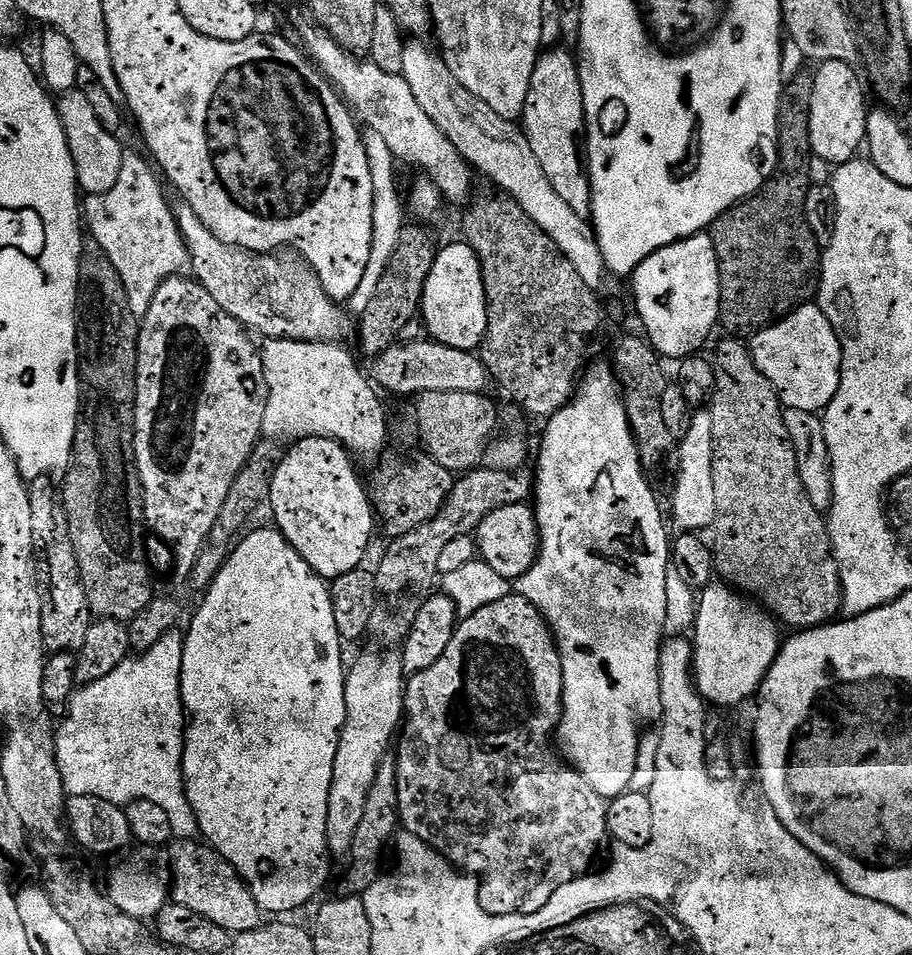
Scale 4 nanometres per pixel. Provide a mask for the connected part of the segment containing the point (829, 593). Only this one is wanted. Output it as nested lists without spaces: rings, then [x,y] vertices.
[[[736,338],[724,339],[728,340],[722,341],[710,356],[714,366],[714,394],[710,401],[716,511],[710,532],[714,572],[724,579],[721,581],[725,585],[751,598],[781,625],[789,624],[792,630],[818,628],[833,621],[844,602],[840,567],[832,552],[828,526],[825,517],[806,498],[802,478],[798,478],[798,464],[784,425],[784,408],[775,388],[758,370],[747,343]]]

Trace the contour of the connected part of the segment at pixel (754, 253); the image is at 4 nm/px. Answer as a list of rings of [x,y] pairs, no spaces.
[[[801,71],[791,77],[780,89],[778,118],[776,119],[776,169],[752,196],[747,196],[733,208],[727,208],[715,222],[710,235],[720,267],[720,323],[725,333],[736,338],[751,338],[756,333],[775,324],[777,320],[815,301],[820,291],[820,262],[822,245],[814,238],[810,222],[806,222],[806,194],[810,183],[808,165],[812,156],[810,142],[810,102],[812,101],[812,76]]]

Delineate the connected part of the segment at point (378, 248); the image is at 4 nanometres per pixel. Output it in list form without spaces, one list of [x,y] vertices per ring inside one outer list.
[[[365,127],[362,132],[364,138],[364,149],[366,150],[366,158],[370,162],[370,178],[374,186],[374,230],[372,231],[372,249],[370,250],[370,262],[366,266],[366,274],[362,278],[362,282],[358,286],[358,290],[353,294],[351,303],[356,304],[356,308],[363,310],[368,299],[374,294],[374,290],[378,286],[378,282],[382,278],[382,274],[388,265],[388,259],[394,254],[396,243],[400,240],[402,224],[392,220],[400,212],[400,204],[402,208],[402,196],[396,193],[396,172],[398,161],[392,155],[390,146],[386,146],[386,141],[378,135],[378,130]]]

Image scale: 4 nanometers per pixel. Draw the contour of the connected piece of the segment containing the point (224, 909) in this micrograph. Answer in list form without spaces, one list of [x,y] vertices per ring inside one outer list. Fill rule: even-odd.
[[[177,839],[167,845],[168,864],[172,867],[172,880],[170,876],[170,900],[178,906],[186,906],[186,910],[194,910],[194,914],[202,914],[202,918],[210,918],[214,926],[222,926],[230,934],[249,932],[259,928],[262,923],[262,913],[258,902],[252,897],[252,892],[244,879],[236,872],[235,866],[225,860],[215,848],[204,842],[196,840]]]

